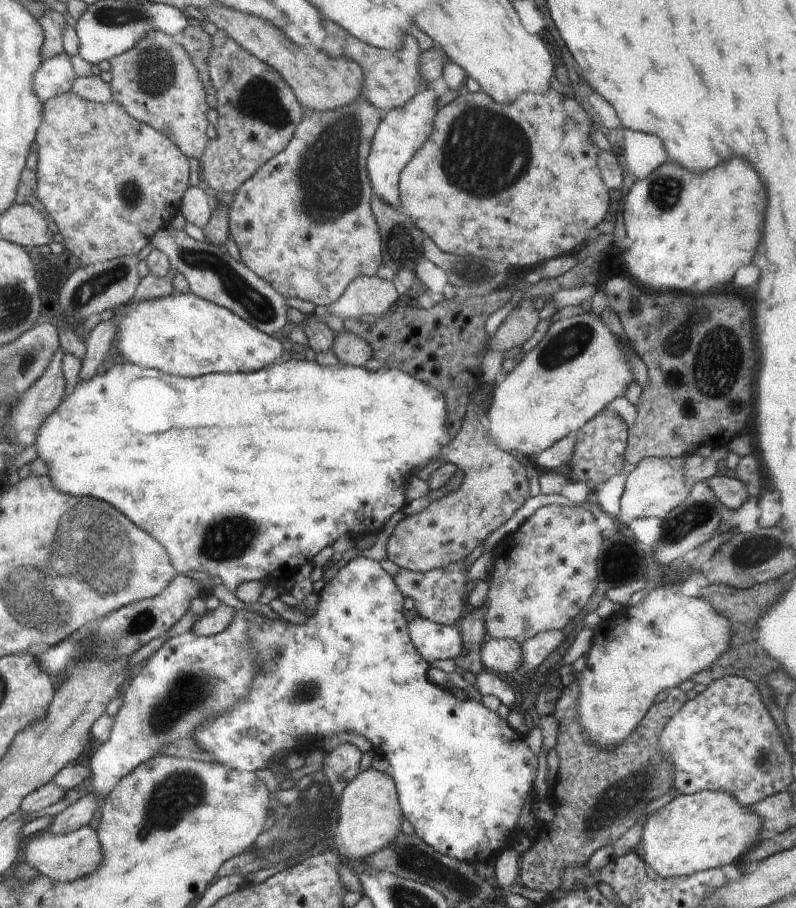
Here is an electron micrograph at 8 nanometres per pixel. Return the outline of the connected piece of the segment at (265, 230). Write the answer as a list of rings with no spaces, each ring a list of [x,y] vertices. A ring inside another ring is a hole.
[[[362,95],[359,100],[348,104],[347,107],[328,110],[328,112],[307,111],[303,115],[303,120],[288,146],[276,155],[274,159],[260,167],[260,170],[244,182],[232,196],[231,234],[240,251],[240,260],[256,276],[265,280],[276,292],[279,292],[285,298],[300,298],[300,300],[312,302],[315,306],[329,307],[344,294],[344,291],[355,279],[360,276],[374,276],[378,272],[380,262],[382,262],[382,256],[380,256],[382,254],[380,252],[382,244],[380,244],[378,226],[374,222],[374,214],[372,214],[370,206],[372,190],[370,190],[371,180],[368,180],[367,159],[369,158],[368,150],[371,150],[371,143],[374,142],[376,128],[379,128],[378,124],[380,123],[380,112],[376,110],[375,105],[364,99]]]

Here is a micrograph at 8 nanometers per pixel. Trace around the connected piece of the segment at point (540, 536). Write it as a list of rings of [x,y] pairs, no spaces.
[[[564,505],[538,508],[519,526],[515,535],[516,544],[510,546],[508,556],[496,562],[496,573],[490,579],[484,622],[486,632],[491,638],[512,639],[522,645],[525,640],[538,633],[564,630],[564,626],[569,626],[570,620],[574,620],[588,604],[598,584],[596,558],[602,546],[602,536],[587,507]]]

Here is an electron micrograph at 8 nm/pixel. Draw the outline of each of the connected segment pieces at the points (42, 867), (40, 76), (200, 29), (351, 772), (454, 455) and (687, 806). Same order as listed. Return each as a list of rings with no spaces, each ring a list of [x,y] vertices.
[[[91,825],[84,826],[70,834],[44,833],[40,838],[31,840],[25,851],[25,862],[35,865],[42,874],[58,880],[58,882],[76,882],[92,876],[104,866],[104,848],[99,831]]]
[[[60,54],[44,61],[43,67],[36,74],[36,92],[46,104],[49,100],[72,91],[78,78],[72,56]]]
[[[193,21],[180,39],[188,52],[191,53],[203,77],[204,84],[207,85],[208,100],[211,108],[216,109],[219,105],[218,92],[212,80],[211,66],[209,63],[212,50],[214,50],[213,32],[207,30],[205,24]]]
[[[350,742],[340,744],[332,752],[326,753],[322,762],[322,772],[326,776],[326,783],[335,792],[336,798],[361,771],[360,760],[362,753],[358,747]]]
[[[472,396],[468,416],[461,429],[443,448],[441,457],[464,473],[458,489],[429,504],[420,513],[405,516],[386,542],[387,562],[410,572],[428,572],[460,562],[477,548],[496,528],[509,520],[530,498],[526,466],[512,453],[504,452],[490,438],[487,414],[476,412],[480,396]]]
[[[704,790],[678,795],[644,822],[642,848],[648,866],[663,877],[694,875],[738,860],[758,838],[760,818],[731,793]]]

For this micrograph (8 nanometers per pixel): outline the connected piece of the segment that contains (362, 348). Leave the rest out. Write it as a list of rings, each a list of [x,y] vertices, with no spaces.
[[[345,329],[335,334],[332,352],[344,365],[364,368],[366,362],[373,357],[372,351],[372,348],[368,346],[367,341],[363,337],[356,336]]]

